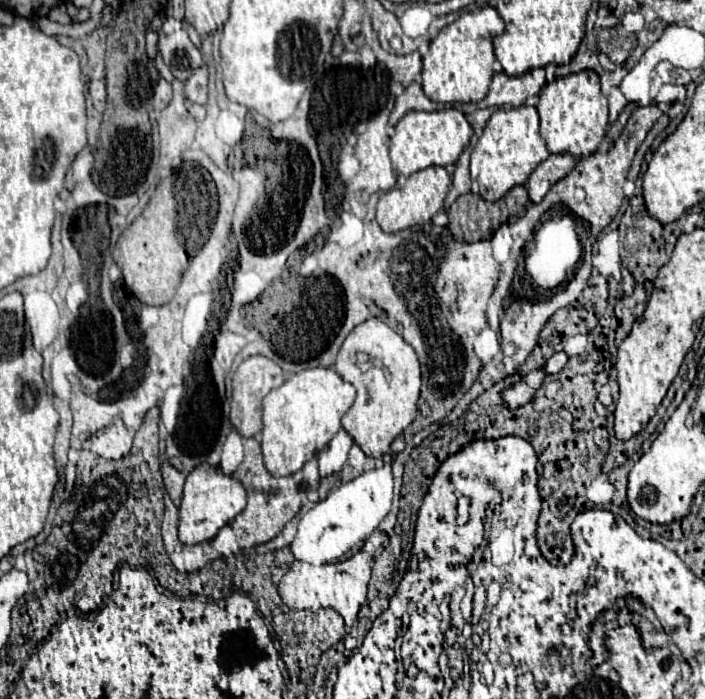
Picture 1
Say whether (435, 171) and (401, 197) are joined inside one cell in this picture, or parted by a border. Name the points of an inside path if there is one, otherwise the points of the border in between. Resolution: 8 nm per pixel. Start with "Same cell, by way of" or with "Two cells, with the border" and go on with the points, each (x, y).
Same cell, by way of (418, 185)

